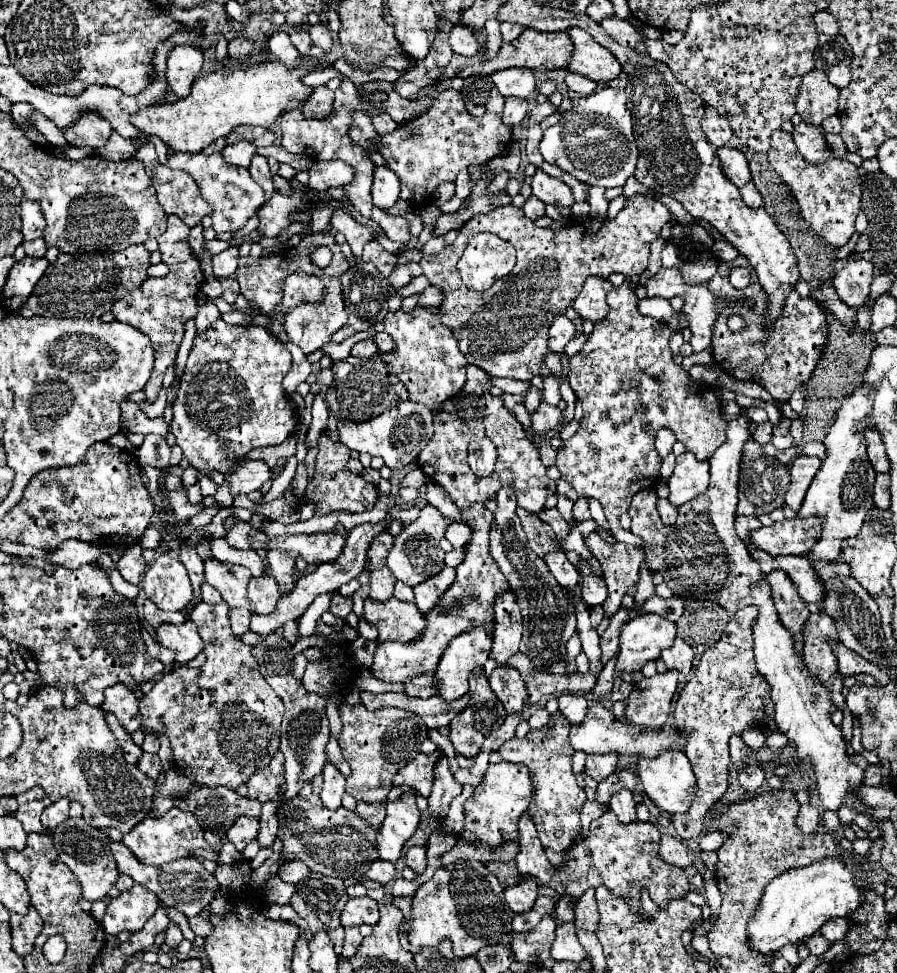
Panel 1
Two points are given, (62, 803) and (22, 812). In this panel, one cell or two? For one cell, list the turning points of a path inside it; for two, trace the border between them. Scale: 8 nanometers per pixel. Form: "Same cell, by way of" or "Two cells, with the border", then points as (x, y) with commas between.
Two cells, with the border (46, 808), (43, 810), (40, 819), (43, 823), (43, 826), (45, 826), (45, 828), (48, 828), (49, 832)

